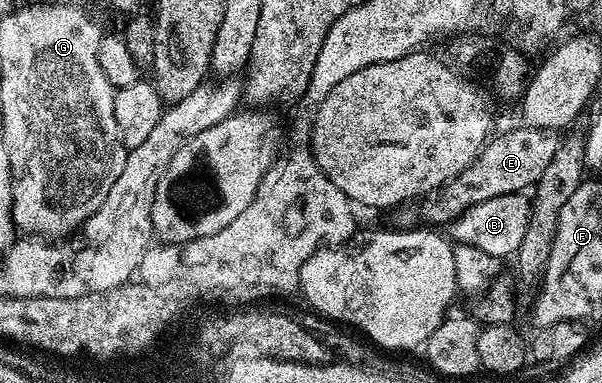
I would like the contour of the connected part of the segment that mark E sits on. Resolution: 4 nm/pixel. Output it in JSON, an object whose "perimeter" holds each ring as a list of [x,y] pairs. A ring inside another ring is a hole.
{"perimeter":[[[519,128],[508,129],[500,134],[497,132],[487,141],[466,171],[447,181],[440,189],[419,198],[420,217],[429,221],[424,223],[432,227],[444,227],[455,217],[461,217],[472,205],[486,203],[486,199],[498,199],[498,195],[531,190],[542,171],[546,171],[550,159],[554,159],[554,151],[558,151],[561,138],[546,129]]]}

